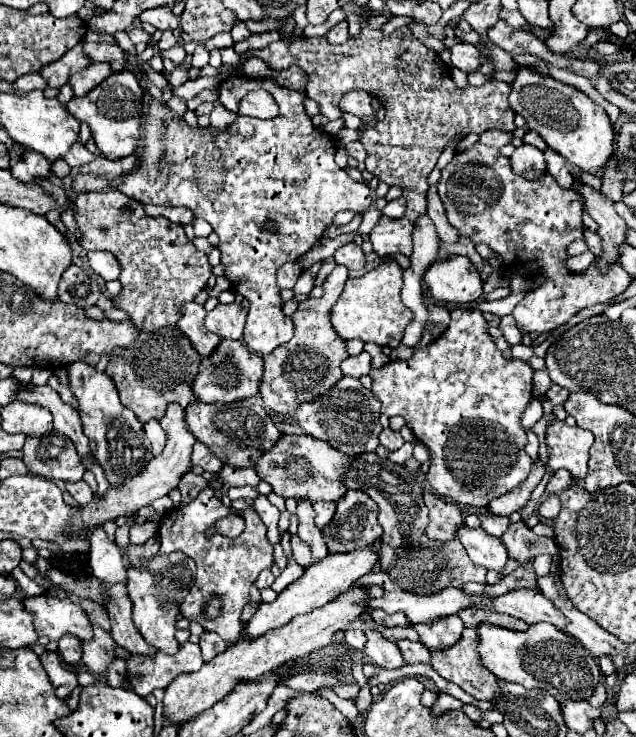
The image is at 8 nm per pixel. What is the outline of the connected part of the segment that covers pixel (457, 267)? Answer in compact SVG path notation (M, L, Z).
M454 255L424 273L424 283L436 303L468 305L482 297L482 279L468 257Z

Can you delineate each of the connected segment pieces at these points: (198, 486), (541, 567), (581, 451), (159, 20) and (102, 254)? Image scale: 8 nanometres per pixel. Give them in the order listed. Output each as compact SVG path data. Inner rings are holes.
M186 473L184 477L182 477L182 481L180 481L180 485L178 485L178 489L180 489L180 493L182 493L182 505L184 503L188 503L188 501L192 501L192 499L196 499L196 495L202 491L202 489L206 489L208 487L208 479L204 479L202 475L196 475L196 473Z
M538 555L534 559L534 571L538 577L544 577L548 571L550 571L550 563L552 563L552 557L550 555Z
M554 421L546 431L548 445L548 467L552 471L568 469L572 477L584 479L588 471L588 451L594 443L590 431L570 427L564 421Z
M158 7L158 9L148 9L140 15L142 23L150 23L158 31L174 31L178 27L178 17L170 11L170 7Z
M90 251L88 253L88 263L106 281L118 279L118 275L120 275L120 263L108 251Z

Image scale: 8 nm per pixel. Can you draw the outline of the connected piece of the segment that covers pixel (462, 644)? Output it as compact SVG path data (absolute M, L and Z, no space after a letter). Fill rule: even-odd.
M464 629L460 641L448 649L430 649L432 667L450 683L462 687L468 695L478 701L494 701L494 695L500 693L498 677L482 667L480 657L476 657L478 637L472 629Z

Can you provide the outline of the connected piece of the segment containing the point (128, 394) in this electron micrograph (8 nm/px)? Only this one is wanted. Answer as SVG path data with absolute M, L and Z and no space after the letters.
M166 325L158 331L142 331L128 349L116 349L116 357L110 357L106 371L114 379L122 403L146 423L150 419L162 419L168 403L178 403L186 409L192 401L198 401L196 395L192 395L192 381L200 361L202 357L192 343L188 343L188 337L184 337L176 325Z

